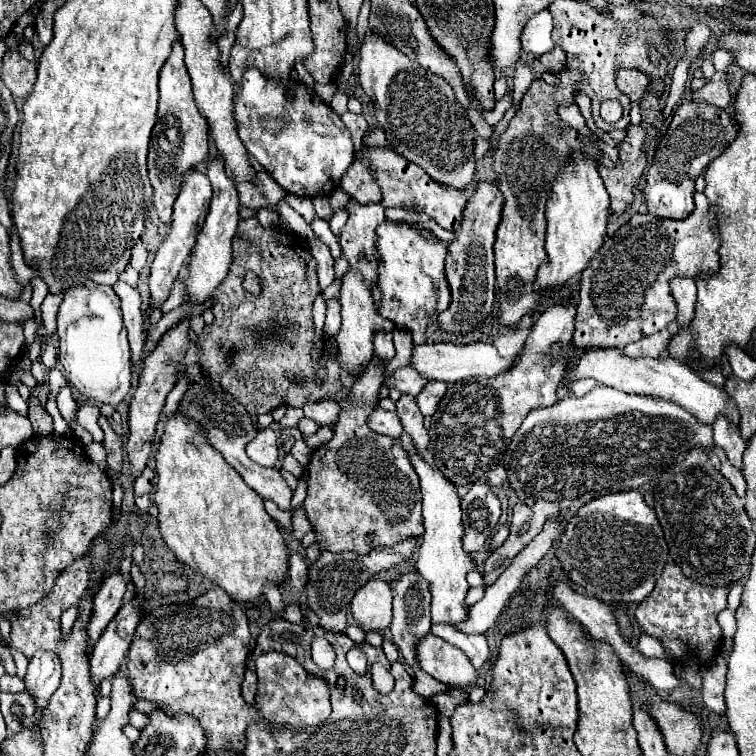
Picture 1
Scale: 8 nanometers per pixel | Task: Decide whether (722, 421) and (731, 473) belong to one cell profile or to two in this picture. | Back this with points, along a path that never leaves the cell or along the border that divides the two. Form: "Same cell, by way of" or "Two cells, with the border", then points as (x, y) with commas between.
Two cells, with the border (714, 445), (723, 448), (725, 454), (727, 455), (727, 458), (731, 461), (731, 464), (734, 464), (737, 468), (742, 469)

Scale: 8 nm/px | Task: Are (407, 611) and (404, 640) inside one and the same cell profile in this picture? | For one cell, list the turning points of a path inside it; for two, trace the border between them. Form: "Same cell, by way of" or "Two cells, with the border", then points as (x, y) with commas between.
Same cell, by way of (411, 626)

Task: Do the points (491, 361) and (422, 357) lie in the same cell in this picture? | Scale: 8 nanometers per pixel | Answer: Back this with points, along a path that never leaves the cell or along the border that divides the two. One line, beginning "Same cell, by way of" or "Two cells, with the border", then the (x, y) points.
Same cell, by way of (457, 361)

